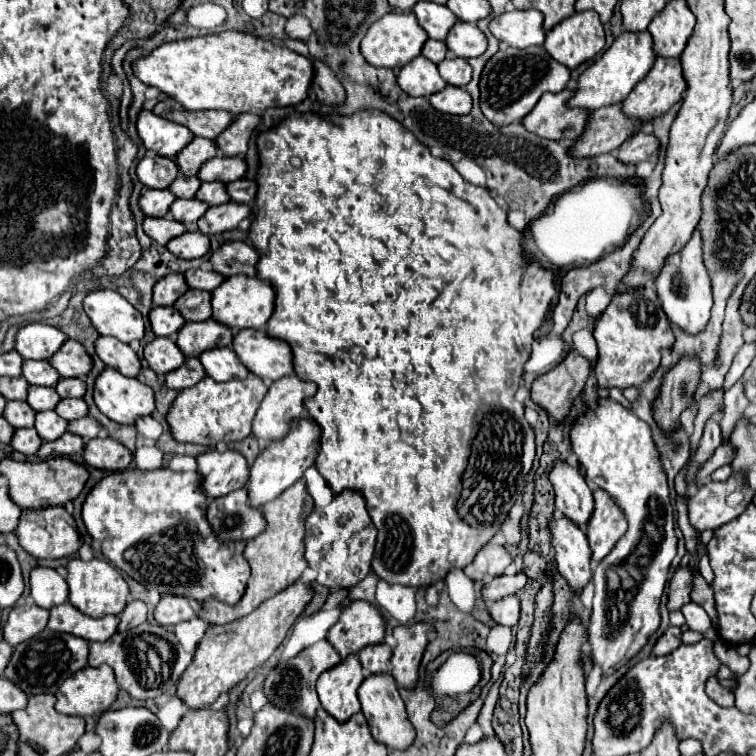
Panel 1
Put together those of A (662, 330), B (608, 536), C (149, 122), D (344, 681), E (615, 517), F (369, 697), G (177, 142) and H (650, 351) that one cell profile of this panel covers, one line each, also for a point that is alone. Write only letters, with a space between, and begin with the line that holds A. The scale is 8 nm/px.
A H
B E
C G
D
F

